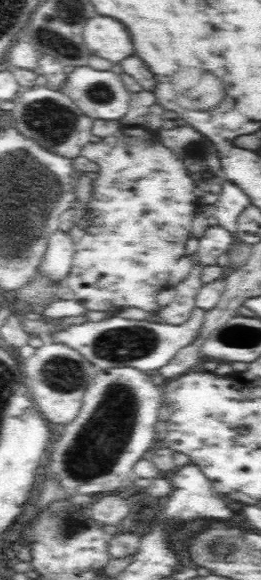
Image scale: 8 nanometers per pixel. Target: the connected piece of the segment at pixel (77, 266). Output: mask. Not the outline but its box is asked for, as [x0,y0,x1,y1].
[67,128,196,313]

